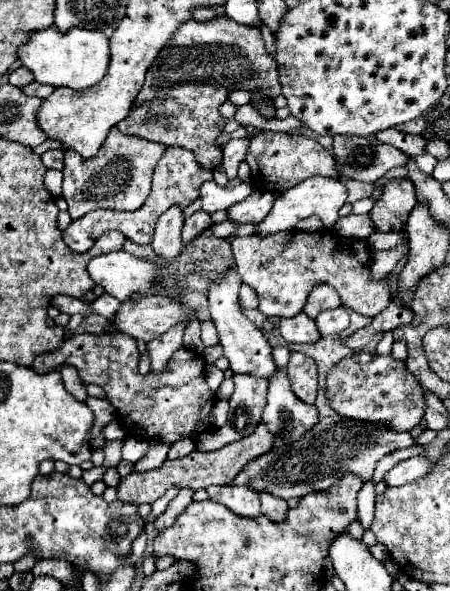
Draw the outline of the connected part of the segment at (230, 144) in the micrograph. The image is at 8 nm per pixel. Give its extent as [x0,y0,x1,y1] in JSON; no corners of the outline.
[222,136,250,178]

